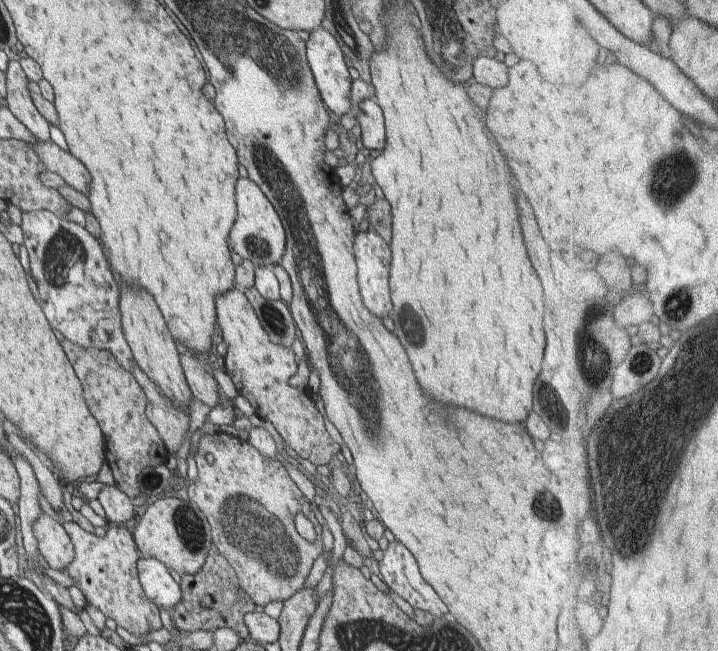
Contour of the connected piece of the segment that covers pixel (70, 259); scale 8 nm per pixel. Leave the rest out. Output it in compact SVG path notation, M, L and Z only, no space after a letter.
M50 211L22 213L21 228L38 288L38 303L60 338L78 347L110 351L115 361L132 372L137 366L121 327L119 282L100 240L73 221Z

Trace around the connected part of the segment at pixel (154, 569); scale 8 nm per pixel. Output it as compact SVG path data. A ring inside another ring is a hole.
M141 556L137 562L137 571L146 596L158 608L168 610L180 602L180 586L160 560Z

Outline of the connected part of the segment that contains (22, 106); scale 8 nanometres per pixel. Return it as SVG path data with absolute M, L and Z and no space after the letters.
M10 60L5 70L7 78L6 104L17 116L17 119L28 127L28 130L44 143L50 140L49 122L33 103L29 91L29 78L18 60Z

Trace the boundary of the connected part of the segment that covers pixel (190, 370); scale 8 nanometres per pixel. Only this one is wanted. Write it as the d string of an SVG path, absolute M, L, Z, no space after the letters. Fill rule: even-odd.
M184 352L179 357L193 398L201 400L213 409L220 402L223 394L213 377L211 368L203 365L190 352Z

